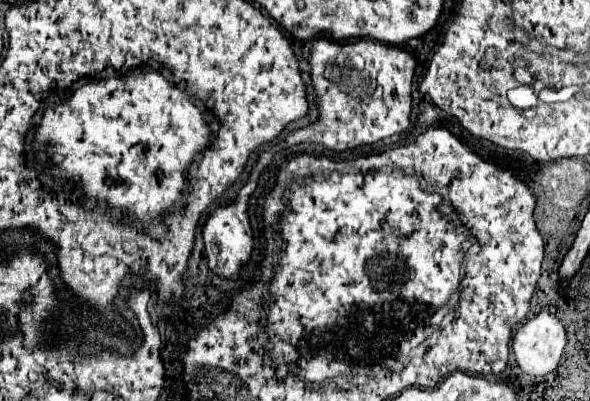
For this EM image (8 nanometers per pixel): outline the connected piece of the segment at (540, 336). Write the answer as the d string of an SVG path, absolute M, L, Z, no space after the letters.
M548 312L536 314L514 336L514 354L518 366L528 376L546 376L558 368L566 346L562 324Z

